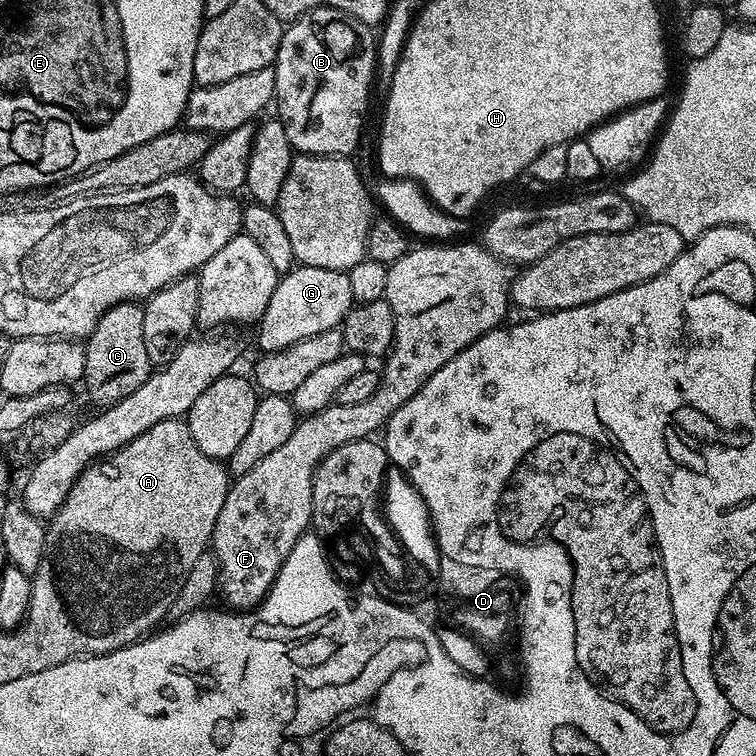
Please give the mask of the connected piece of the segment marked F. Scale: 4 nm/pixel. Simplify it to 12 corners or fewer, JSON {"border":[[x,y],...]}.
{"border":[[479,243],[388,265],[392,346],[355,406],[307,413],[214,522],[218,596],[256,608],[312,523],[312,473],[505,323]]}

